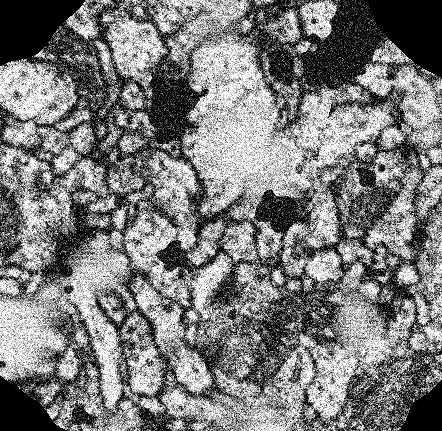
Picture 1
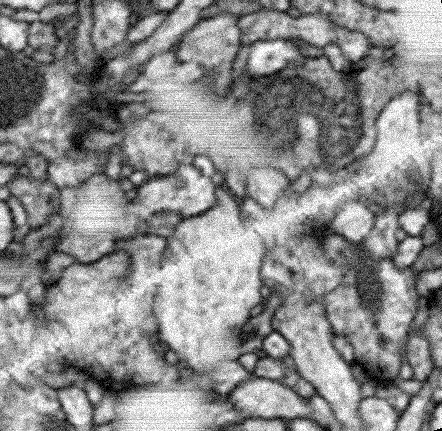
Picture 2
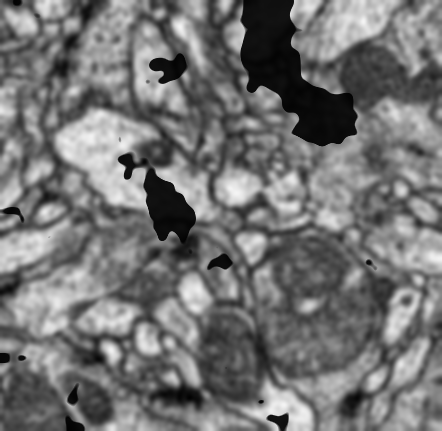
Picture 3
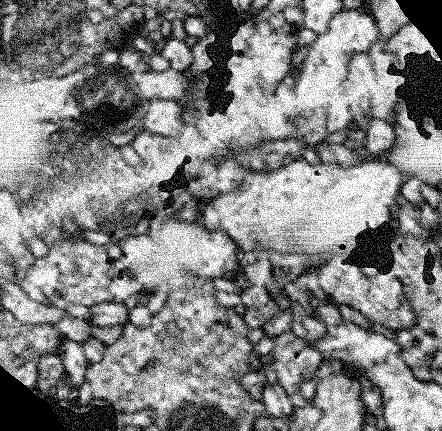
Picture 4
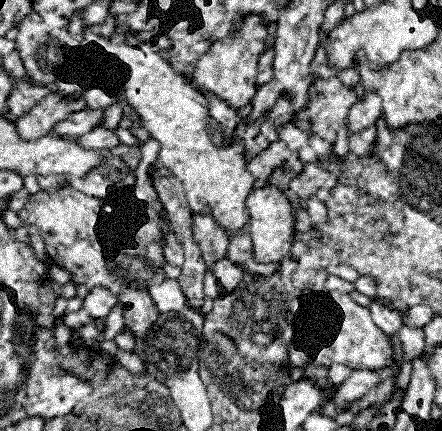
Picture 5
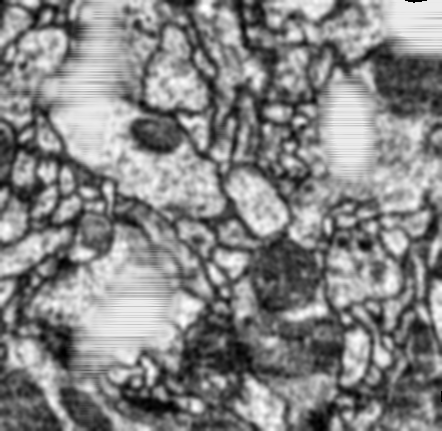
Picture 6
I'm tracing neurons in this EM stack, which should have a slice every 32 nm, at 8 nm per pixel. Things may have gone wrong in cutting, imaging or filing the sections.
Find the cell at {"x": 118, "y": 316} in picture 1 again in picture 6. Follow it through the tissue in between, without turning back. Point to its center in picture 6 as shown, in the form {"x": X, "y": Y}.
{"x": 397, "y": 243}

